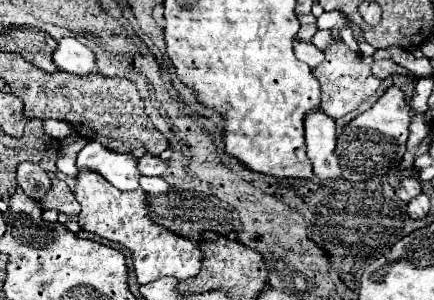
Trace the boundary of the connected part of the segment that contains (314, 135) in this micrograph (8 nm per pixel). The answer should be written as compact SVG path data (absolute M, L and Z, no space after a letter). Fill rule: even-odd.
M322 110L308 114L306 122L306 154L312 162L314 176L320 180L342 180L342 168L338 156L334 154L336 146L336 124Z

